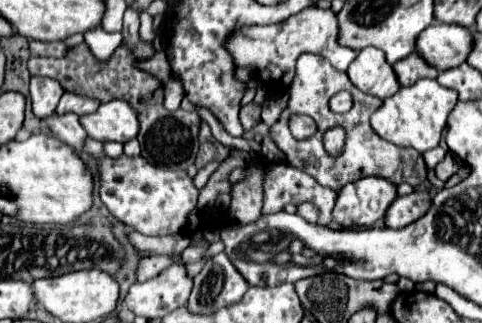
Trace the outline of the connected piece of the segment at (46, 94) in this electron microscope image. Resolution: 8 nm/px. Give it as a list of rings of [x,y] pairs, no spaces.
[[[32,76],[32,80],[30,80],[30,98],[32,98],[34,114],[40,120],[46,120],[46,118],[54,116],[62,94],[64,94],[64,90],[56,80],[44,78],[44,76]]]

